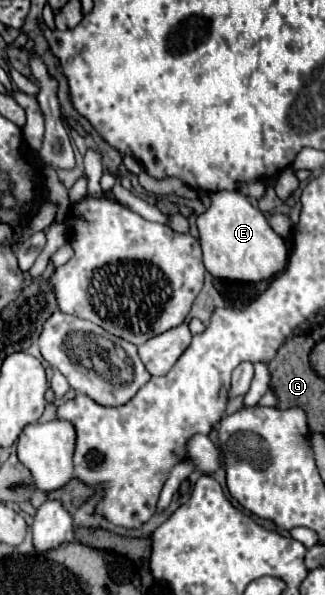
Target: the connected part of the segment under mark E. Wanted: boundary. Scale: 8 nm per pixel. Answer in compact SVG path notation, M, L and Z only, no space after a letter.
M218 191L210 193L210 199L212 205L196 219L196 225L204 251L204 267L212 277L258 283L284 271L288 263L286 239L268 225L264 215L252 207L246 195L240 191Z

